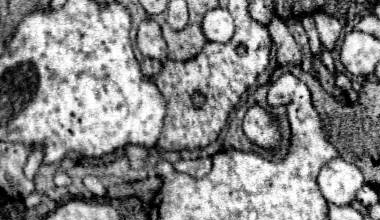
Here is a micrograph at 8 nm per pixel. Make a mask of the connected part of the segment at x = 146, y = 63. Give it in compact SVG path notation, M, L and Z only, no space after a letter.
M138 56L138 62L140 62L140 66L142 66L142 72L144 72L144 76L148 76L148 78L156 76L156 74L162 70L162 62L158 62L158 60L152 60L152 58Z

